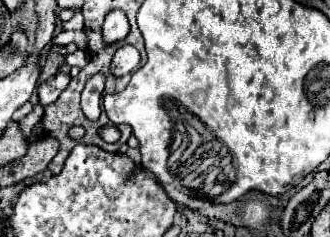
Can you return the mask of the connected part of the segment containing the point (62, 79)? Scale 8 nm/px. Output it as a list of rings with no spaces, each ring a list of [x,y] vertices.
[[[57,73],[57,75],[49,77],[47,81],[43,81],[39,85],[39,103],[43,107],[51,105],[61,95],[61,91],[69,85],[69,81],[71,81],[71,75],[67,75],[67,73]]]

